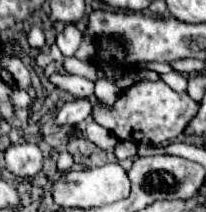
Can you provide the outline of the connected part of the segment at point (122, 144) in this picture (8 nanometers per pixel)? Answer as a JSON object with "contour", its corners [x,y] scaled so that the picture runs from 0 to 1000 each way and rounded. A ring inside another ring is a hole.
{"contour":[[[573,660],[553,698],[553,722],[578,755],[650,741],[665,726],[665,679],[621,660]]]}

